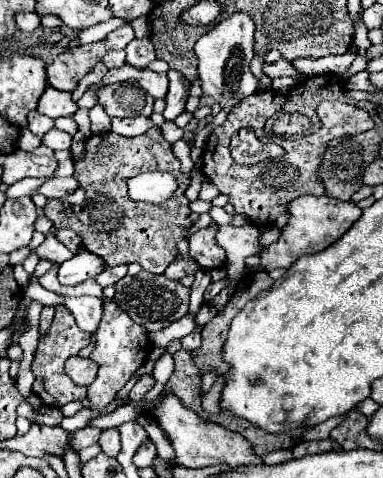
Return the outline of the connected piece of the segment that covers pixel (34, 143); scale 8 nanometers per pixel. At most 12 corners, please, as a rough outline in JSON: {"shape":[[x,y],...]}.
{"shape":[[22,129],[18,149],[32,151],[40,145],[40,137],[30,129]]}

